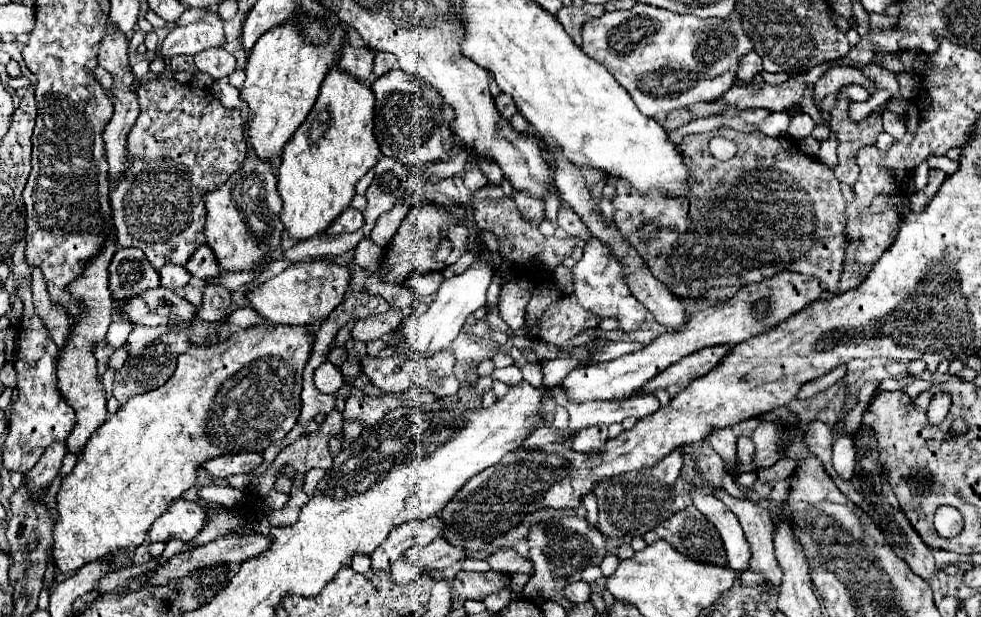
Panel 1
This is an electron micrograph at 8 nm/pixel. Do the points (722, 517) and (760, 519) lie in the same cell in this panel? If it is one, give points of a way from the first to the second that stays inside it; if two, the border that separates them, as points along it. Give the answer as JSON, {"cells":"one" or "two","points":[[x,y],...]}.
{"cells":"two","points":[[716,494],[737,516],[743,528],[745,539],[750,547],[748,570]]}

